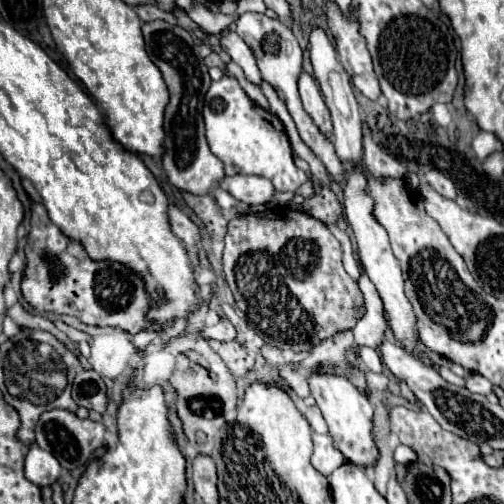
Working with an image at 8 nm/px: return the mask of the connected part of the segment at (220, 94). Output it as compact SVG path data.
M222 77L210 85L204 99L204 121L210 151L224 163L226 175L262 175L274 183L276 191L290 193L296 193L306 183L306 173L292 161L292 147L282 121L254 105L236 79Z

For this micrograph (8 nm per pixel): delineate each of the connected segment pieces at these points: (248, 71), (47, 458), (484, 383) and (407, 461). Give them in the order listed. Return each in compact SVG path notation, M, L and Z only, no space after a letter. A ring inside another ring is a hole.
M236 33L224 35L224 37L220 39L220 43L222 43L222 49L232 57L232 61L234 61L236 65L240 65L240 69L244 71L244 77L246 77L250 83L260 85L260 83L262 83L260 69L258 69L258 65L256 65L256 59L254 59L250 47L248 47L242 39L238 39Z
M30 447L24 463L24 473L26 479L30 479L38 487L48 487L54 485L60 477L60 463L50 455L48 451L42 451L40 447Z
M470 373L470 375L466 377L466 389L472 391L472 393L490 395L490 393L494 391L494 385L492 385L486 377L482 377L482 375L478 375L478 373Z
M398 445L396 451L394 451L394 461L404 465L404 467L408 467L408 465L412 465L416 461L416 455L414 455L414 451L410 451L410 447Z

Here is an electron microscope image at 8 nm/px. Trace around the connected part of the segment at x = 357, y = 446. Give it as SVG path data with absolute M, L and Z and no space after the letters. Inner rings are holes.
M314 373L308 377L310 393L316 399L316 405L320 407L330 435L334 439L334 447L342 451L342 455L356 465L374 465L374 459L378 459L378 449L374 447L372 437L372 413L374 407L370 407L370 401L362 391L358 391L344 375L330 375L330 373Z

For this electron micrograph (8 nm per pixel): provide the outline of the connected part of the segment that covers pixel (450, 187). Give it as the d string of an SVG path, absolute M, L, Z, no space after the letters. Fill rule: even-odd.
M428 171L428 173L424 175L424 179L426 179L426 183L430 183L442 197L446 197L446 199L456 199L456 187L454 187L454 183L452 183L446 175L442 175L440 171Z

